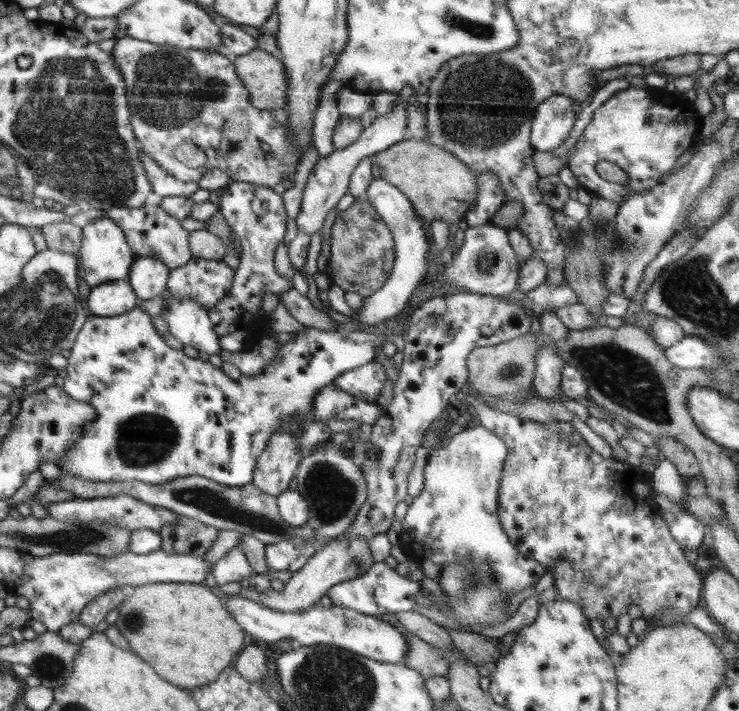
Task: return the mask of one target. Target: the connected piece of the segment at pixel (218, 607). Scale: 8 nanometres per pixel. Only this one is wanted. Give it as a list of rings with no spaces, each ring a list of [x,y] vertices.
[[[152,582],[137,586],[134,594],[119,604],[118,619],[112,625],[124,635],[132,650],[152,664],[164,678],[186,691],[210,684],[227,667],[232,658],[249,643],[250,638],[227,611],[221,598],[214,595],[206,584],[184,582]]]

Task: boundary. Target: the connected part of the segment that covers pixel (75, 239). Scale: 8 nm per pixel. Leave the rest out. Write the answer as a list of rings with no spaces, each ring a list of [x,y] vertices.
[[[51,222],[39,227],[47,248],[77,255],[81,247],[82,229],[71,222]]]

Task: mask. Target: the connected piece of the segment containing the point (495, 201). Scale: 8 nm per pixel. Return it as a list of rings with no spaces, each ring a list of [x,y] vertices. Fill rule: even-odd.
[[[487,170],[476,176],[477,201],[475,207],[465,214],[464,221],[468,226],[482,226],[492,224],[491,218],[499,207],[504,206],[505,196],[500,188],[495,172]]]

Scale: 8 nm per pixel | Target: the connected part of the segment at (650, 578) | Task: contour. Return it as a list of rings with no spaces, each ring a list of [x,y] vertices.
[[[478,396],[478,398],[472,399],[472,402],[474,412],[476,412],[477,418],[480,419],[480,425],[498,435],[507,445],[508,454],[503,462],[500,494],[498,494],[498,519],[500,519],[500,525],[502,525],[504,533],[508,535],[508,538],[516,547],[516,551],[532,560],[536,560],[536,563],[544,565],[545,572],[552,574],[554,577],[553,587],[556,593],[555,600],[571,600],[582,607],[582,612],[584,612],[586,619],[589,621],[598,619],[602,622],[608,617],[618,619],[621,614],[628,612],[629,604],[636,604],[642,611],[641,618],[647,623],[650,620],[660,619],[660,615],[665,610],[672,612],[675,619],[682,619],[685,614],[688,614],[693,608],[702,603],[703,580],[698,569],[688,563],[685,558],[685,552],[669,532],[668,524],[662,518],[661,511],[655,504],[655,494],[651,486],[652,479],[647,472],[644,472],[641,467],[630,465],[626,461],[600,456],[588,446],[583,436],[570,423],[555,421],[542,425],[494,410],[486,405],[486,397],[480,398]]]

